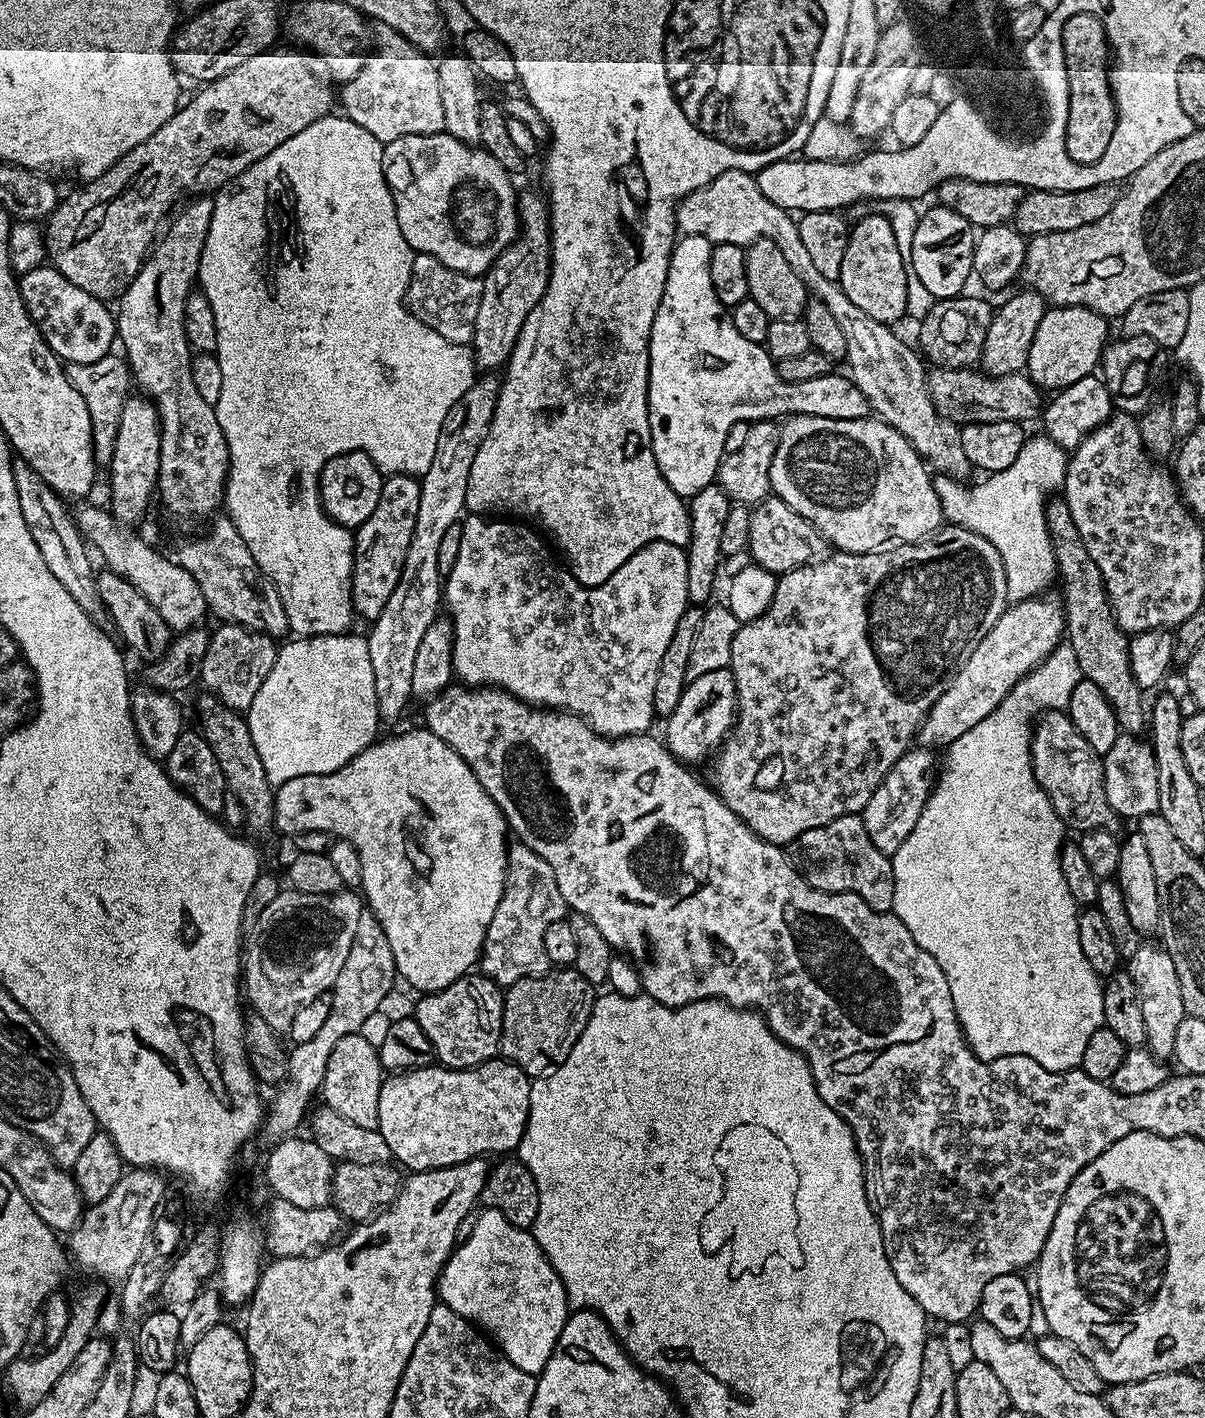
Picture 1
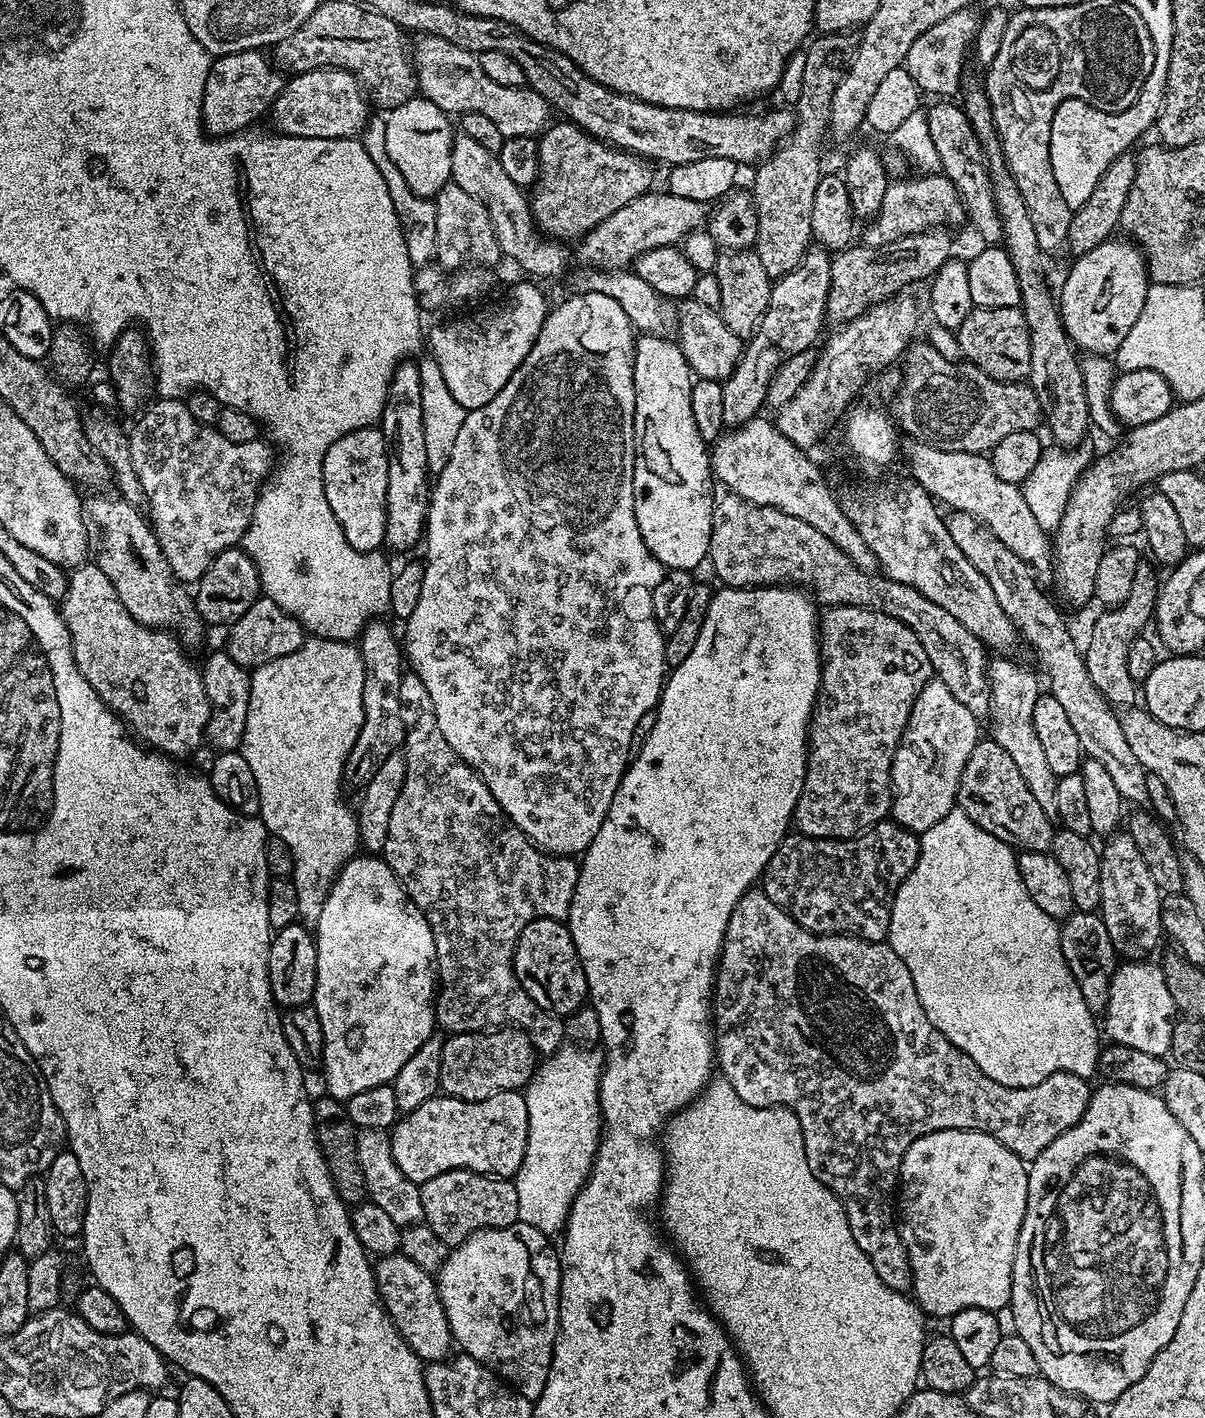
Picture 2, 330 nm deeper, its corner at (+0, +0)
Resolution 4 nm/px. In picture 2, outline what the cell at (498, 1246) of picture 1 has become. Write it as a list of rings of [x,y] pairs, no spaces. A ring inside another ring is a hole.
[[[515,1223],[505,1228],[484,1228],[480,1232],[470,1234],[458,1245],[449,1251],[446,1262],[440,1267],[438,1283],[442,1306],[446,1310],[446,1322],[450,1322],[452,1339],[455,1347],[463,1355],[474,1358],[479,1364],[485,1364],[488,1369],[495,1372],[505,1384],[522,1393],[527,1400],[536,1401],[546,1390],[546,1378],[550,1374],[552,1365],[552,1351],[556,1345],[556,1328],[560,1325],[560,1257],[557,1249],[552,1249],[552,1244],[545,1233],[540,1232],[529,1224]]]

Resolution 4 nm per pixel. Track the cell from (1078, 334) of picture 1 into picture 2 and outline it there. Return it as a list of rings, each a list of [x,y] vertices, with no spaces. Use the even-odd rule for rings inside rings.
[[[1113,238],[1094,246],[1094,250],[1086,254],[1076,256],[1064,285],[1058,288],[1058,307],[1066,326],[1066,334],[1084,354],[1111,357],[1112,352],[1121,351],[1126,342],[1126,334],[1130,334],[1134,322],[1138,322],[1138,314],[1142,314],[1142,306],[1146,306],[1146,294],[1150,287],[1148,264],[1144,261],[1143,252],[1131,239],[1120,239],[1124,240]]]

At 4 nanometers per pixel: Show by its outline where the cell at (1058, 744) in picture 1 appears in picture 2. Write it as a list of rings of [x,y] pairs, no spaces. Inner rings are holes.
[[[731,492],[713,503],[709,565],[725,587],[758,588],[766,584],[799,586],[828,608],[872,608],[900,620],[922,642],[935,679],[950,688],[977,718],[990,712],[988,682],[989,649],[954,614],[946,614],[938,602],[930,602],[914,586],[894,582],[883,574],[860,570],[821,531],[793,515],[766,505],[756,505]]]

